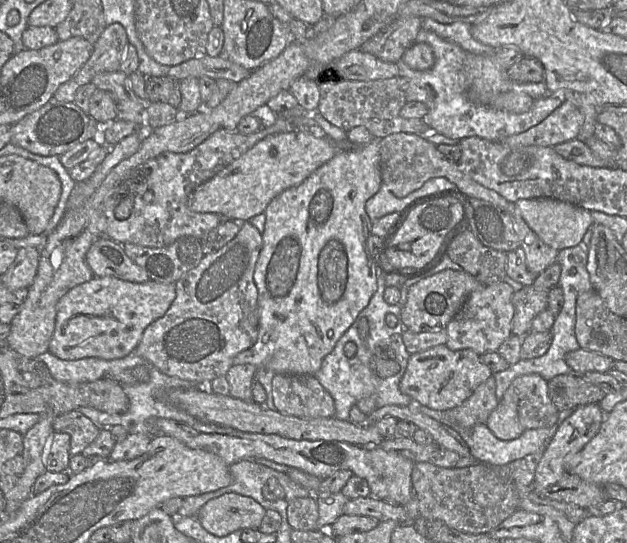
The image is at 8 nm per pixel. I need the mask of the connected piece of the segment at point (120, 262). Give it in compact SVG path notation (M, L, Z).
M108 237L97 239L88 249L85 259L95 277L113 276L135 283L149 280L145 270L127 256L123 245Z

